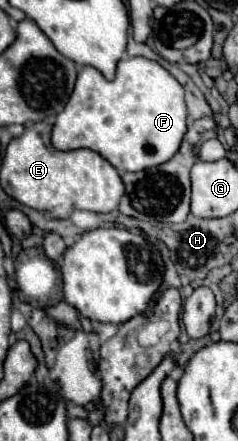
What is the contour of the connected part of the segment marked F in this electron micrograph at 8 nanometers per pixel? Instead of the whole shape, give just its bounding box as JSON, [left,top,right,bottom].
[51,57,187,171]

